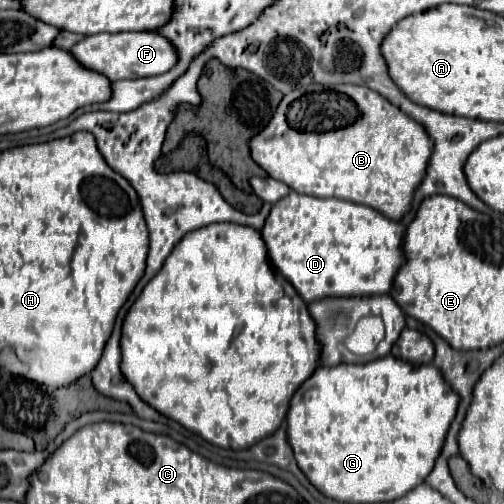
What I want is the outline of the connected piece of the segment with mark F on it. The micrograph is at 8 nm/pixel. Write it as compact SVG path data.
M118 32L118 34L92 34L80 40L72 54L80 64L90 70L102 72L110 80L124 80L124 78L144 78L144 76L158 76L168 72L178 64L178 52L174 52L174 44L158 36L158 32Z

